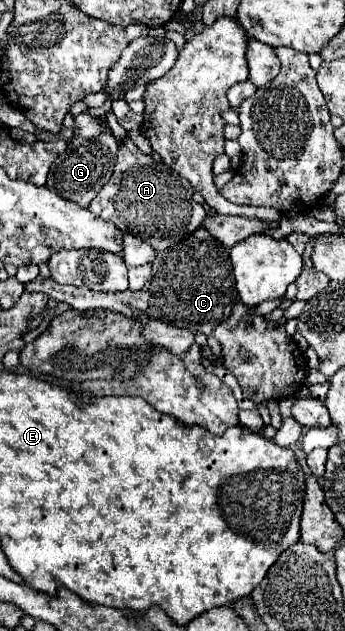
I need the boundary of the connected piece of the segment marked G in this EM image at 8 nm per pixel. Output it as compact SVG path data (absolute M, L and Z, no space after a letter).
M111 132L99 134L97 138L73 138L67 150L59 154L57 160L53 162L51 172L47 176L47 188L53 190L55 194L61 194L61 198L67 198L87 208L91 200L99 194L99 190L109 182L117 160L117 148L119 144Z

